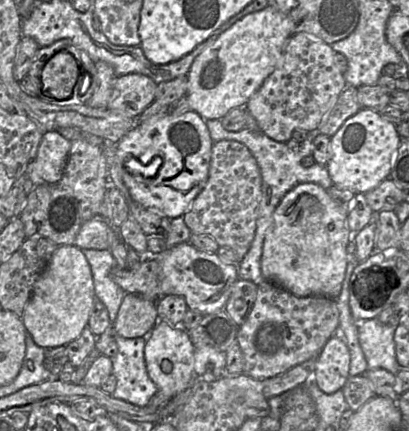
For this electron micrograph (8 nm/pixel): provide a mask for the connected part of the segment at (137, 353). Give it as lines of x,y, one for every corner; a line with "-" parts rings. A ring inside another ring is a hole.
115,337
117,353
112,358
113,374
117,379
112,395
139,407
148,406
154,394
159,390
150,378
145,362
144,337

